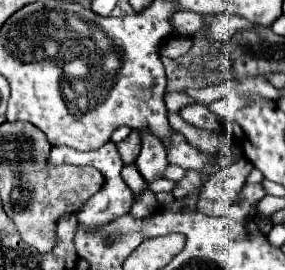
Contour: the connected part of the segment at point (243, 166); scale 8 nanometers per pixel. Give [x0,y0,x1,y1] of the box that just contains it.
[196,158,252,216]

